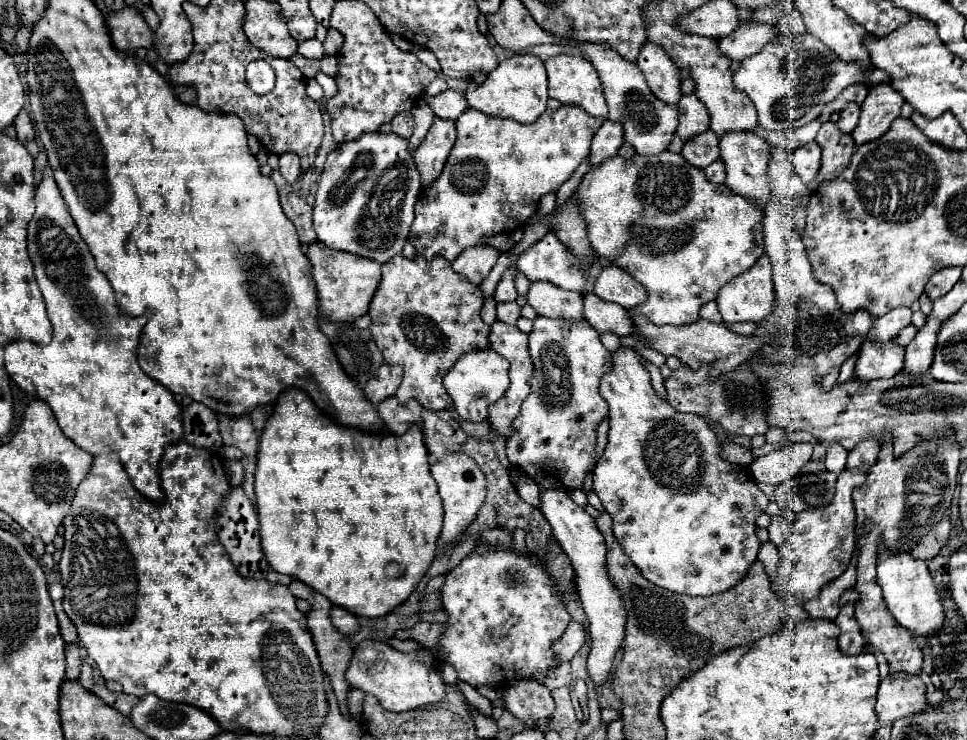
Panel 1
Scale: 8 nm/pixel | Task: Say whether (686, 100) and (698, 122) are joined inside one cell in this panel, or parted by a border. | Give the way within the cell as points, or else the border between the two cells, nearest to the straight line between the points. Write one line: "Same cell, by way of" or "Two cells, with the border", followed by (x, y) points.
Same cell, by way of (691, 111)

